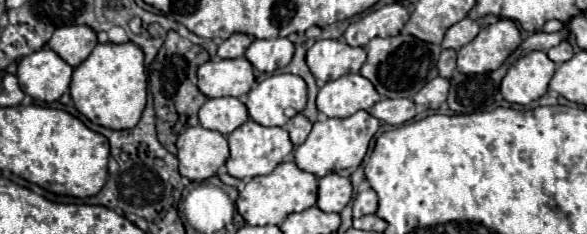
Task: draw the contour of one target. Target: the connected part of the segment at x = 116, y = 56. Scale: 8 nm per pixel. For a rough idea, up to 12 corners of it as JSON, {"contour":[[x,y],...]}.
{"contour":[[97,44],[73,70],[75,108],[135,128],[147,102],[141,48]]}

